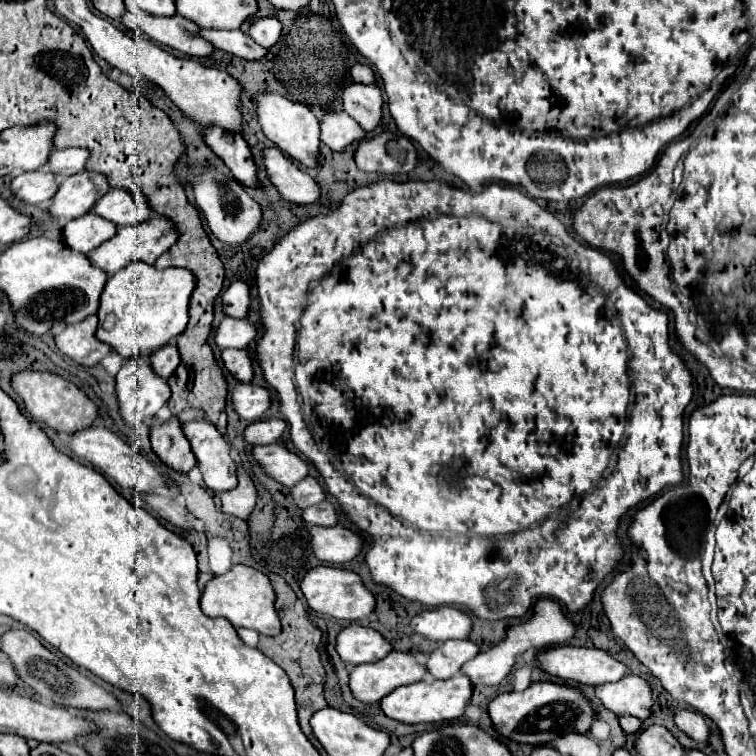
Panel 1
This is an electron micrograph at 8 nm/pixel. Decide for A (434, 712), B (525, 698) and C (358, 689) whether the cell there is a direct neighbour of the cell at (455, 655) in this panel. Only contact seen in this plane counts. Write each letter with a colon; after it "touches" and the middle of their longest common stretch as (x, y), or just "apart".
A: touches (445, 678)
B: apart
C: touches (426, 670)

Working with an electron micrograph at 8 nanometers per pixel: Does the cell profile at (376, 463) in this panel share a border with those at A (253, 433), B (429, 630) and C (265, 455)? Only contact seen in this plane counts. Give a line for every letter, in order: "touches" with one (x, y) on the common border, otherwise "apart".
A: touches (285, 421)
B: touches (452, 605)
C: touches (303, 457)

